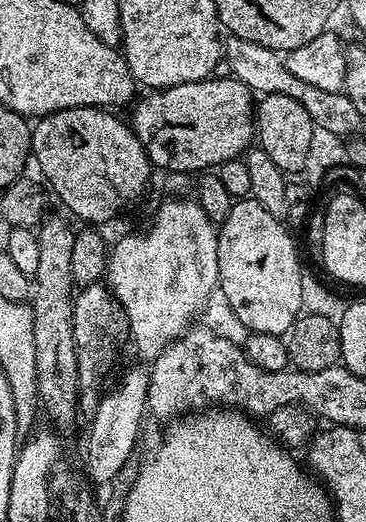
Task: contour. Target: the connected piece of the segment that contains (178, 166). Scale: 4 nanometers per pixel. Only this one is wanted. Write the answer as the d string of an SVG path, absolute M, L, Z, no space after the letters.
M230 77L226 80L204 78L200 82L178 84L165 90L152 90L145 94L148 95L135 103L136 111L132 114L132 120L130 119L130 127L141 141L157 171L191 176L196 174L195 170L208 172L213 168L219 168L226 160L241 157L253 145L254 94L237 78Z

